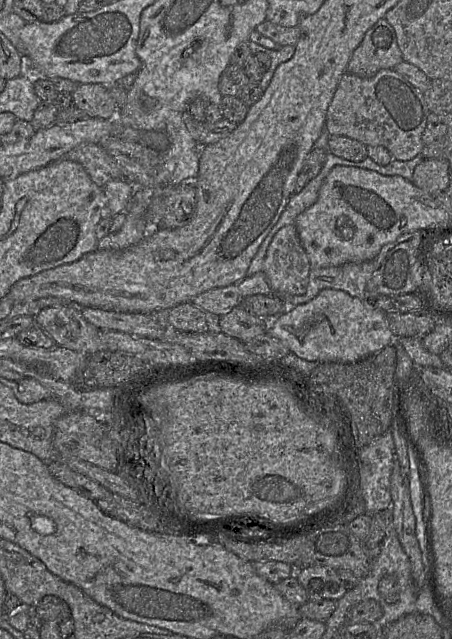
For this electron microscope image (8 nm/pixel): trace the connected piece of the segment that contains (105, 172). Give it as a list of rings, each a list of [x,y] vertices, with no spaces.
[[[83,143],[64,154],[62,160],[81,164],[99,187],[103,187],[111,180],[122,178],[122,173],[114,160],[98,144]]]

